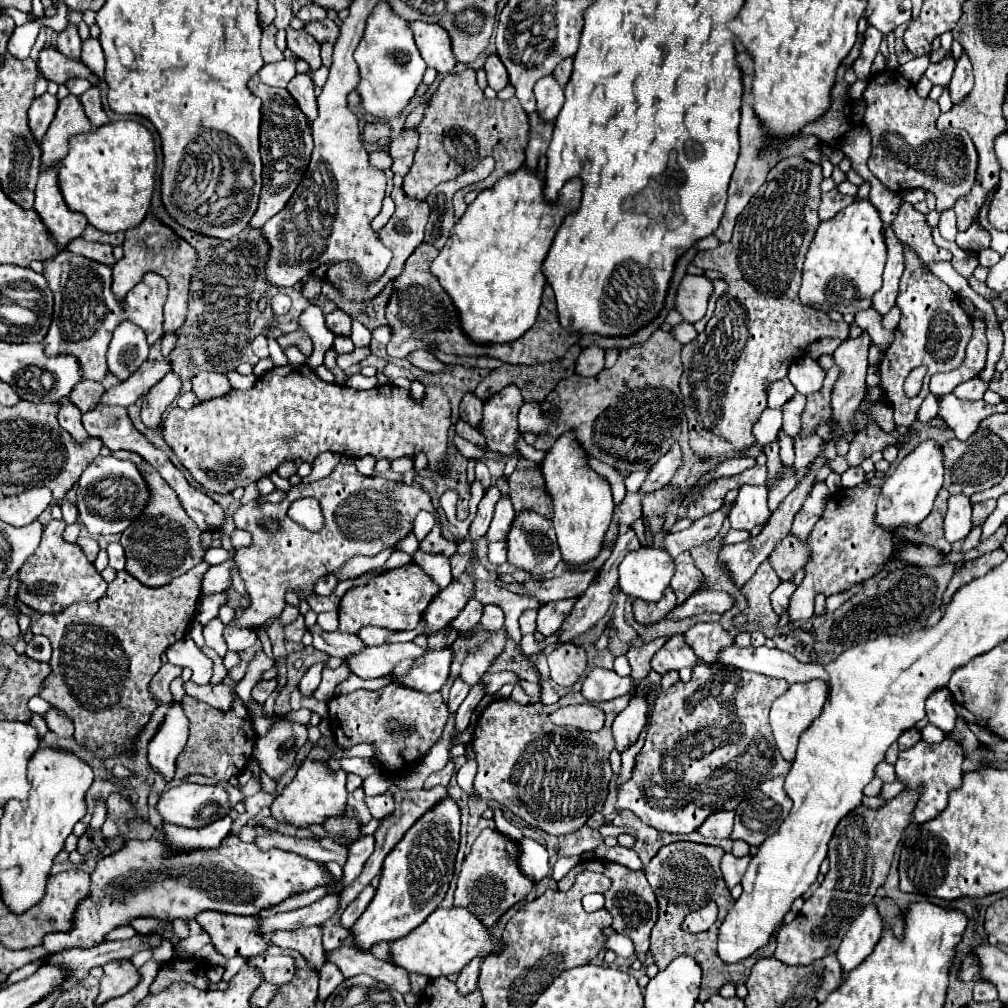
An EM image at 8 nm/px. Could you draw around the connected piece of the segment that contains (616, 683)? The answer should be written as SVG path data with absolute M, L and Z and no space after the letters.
M594 668L588 672L588 678L582 682L582 696L588 702L606 702L622 696L632 690L630 678L620 678L614 670Z

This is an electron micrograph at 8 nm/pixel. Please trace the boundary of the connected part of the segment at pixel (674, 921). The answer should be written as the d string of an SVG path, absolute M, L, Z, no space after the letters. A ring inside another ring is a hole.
M674 842L674 844L662 846L644 870L648 882L658 898L658 908L660 908L658 922L654 924L652 936L650 936L650 954L660 970L666 968L674 958L678 958L682 954L692 956L702 968L702 1000L698 1000L698 1002L706 1002L710 996L718 994L720 986L724 986L728 982L730 984L746 984L752 966L760 958L772 956L774 948L776 948L776 940L772 938L772 942L768 942L768 946L756 950L756 954L752 954L752 958L746 958L744 962L736 962L736 964L720 962L720 958L716 954L716 930L718 930L720 922L724 920L724 916L728 914L728 910L734 906L734 898L730 896L730 890L720 876L720 858L722 856L724 856L724 850L718 846L706 846L706 844L694 844L694 842ZM708 898L716 900L716 904L718 904L718 910L720 910L718 922L712 926L712 930L700 932L700 934L684 932L680 926L684 920L684 914L688 914L690 908L698 910L700 906L704 906L704 902L708 902Z

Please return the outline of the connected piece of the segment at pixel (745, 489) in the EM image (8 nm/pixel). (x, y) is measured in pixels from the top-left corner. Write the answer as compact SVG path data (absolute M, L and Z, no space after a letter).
M742 486L730 512L730 526L736 530L746 530L746 526L766 526L770 520L766 494L766 486Z

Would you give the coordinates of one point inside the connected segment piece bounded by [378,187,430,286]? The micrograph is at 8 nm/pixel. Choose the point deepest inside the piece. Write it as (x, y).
(404, 231)

